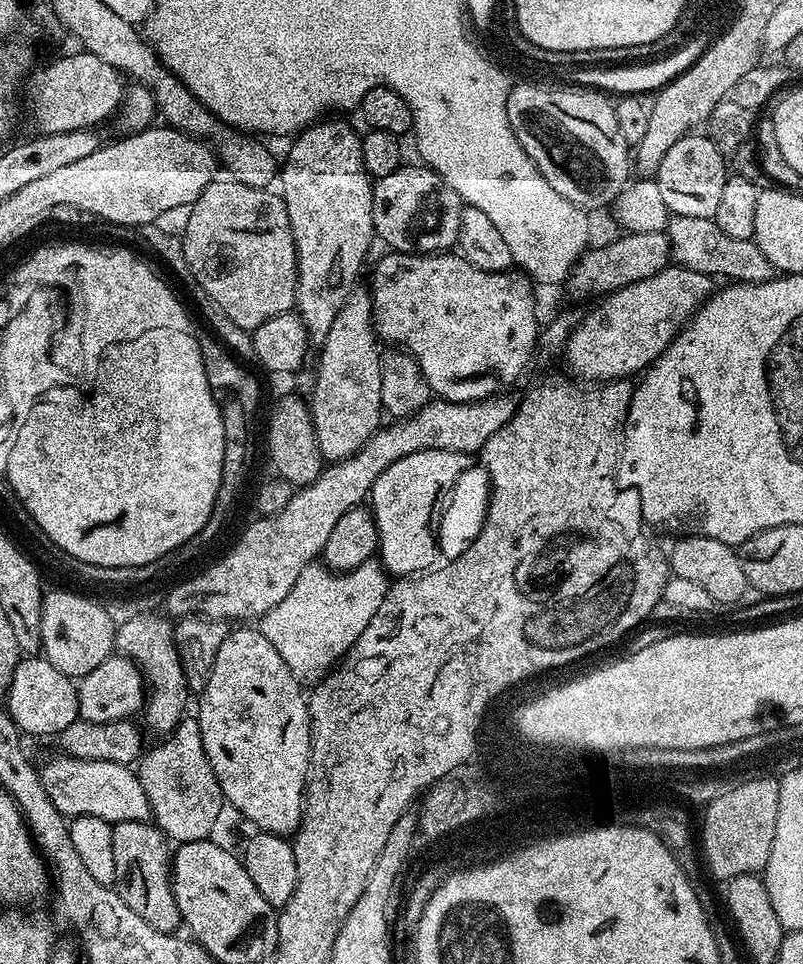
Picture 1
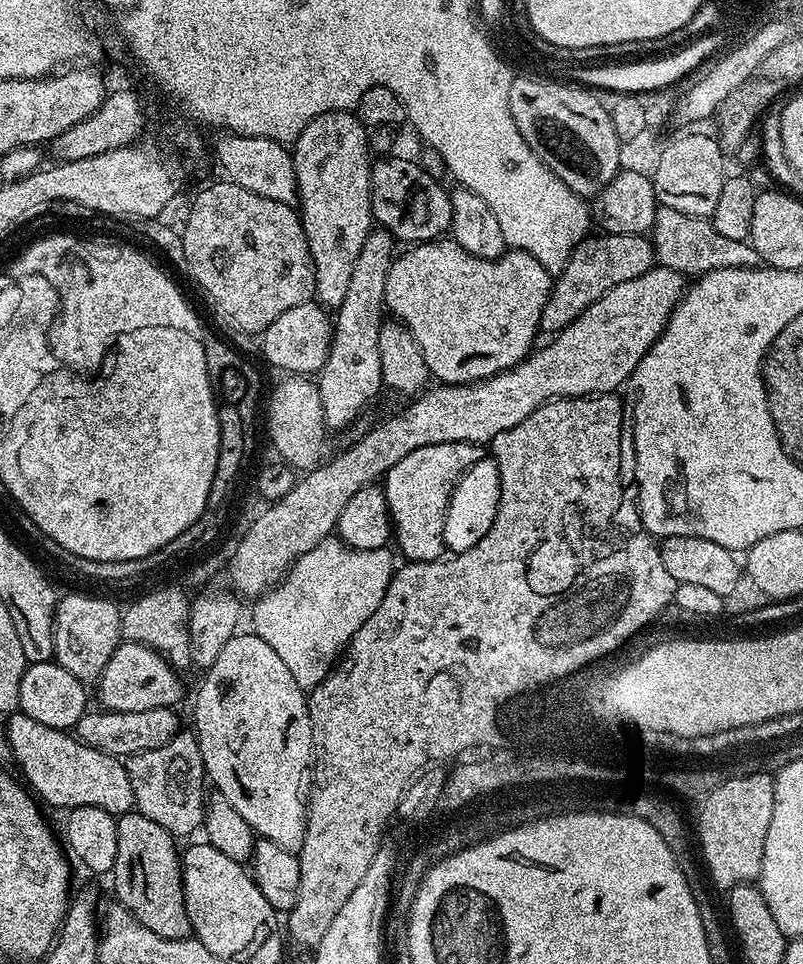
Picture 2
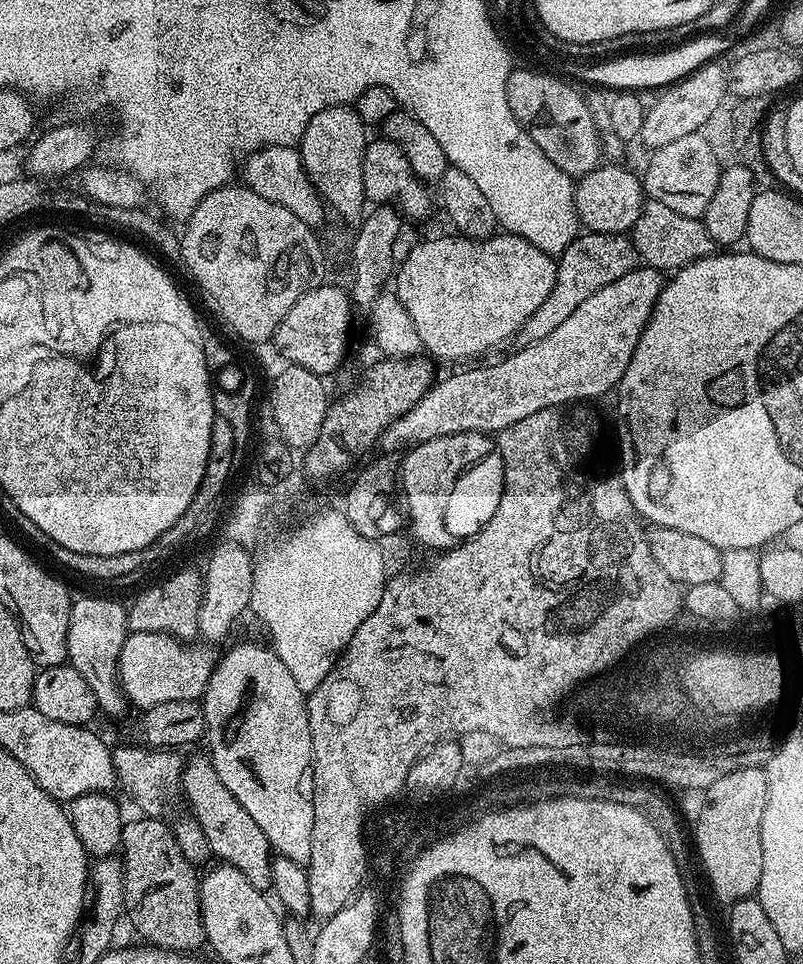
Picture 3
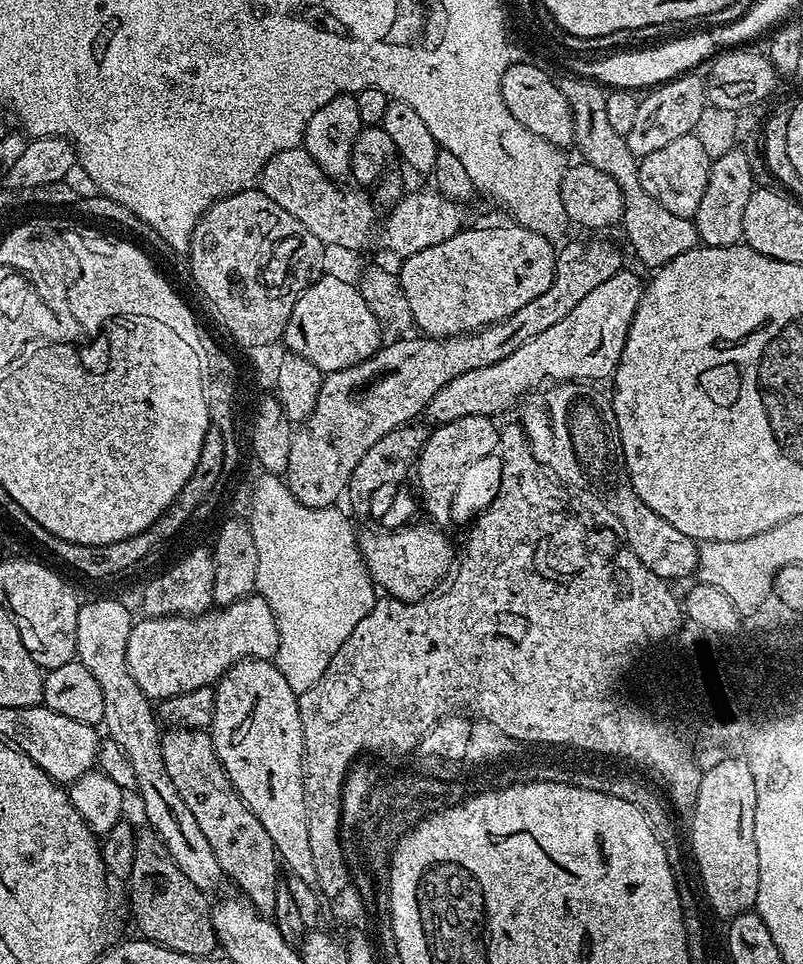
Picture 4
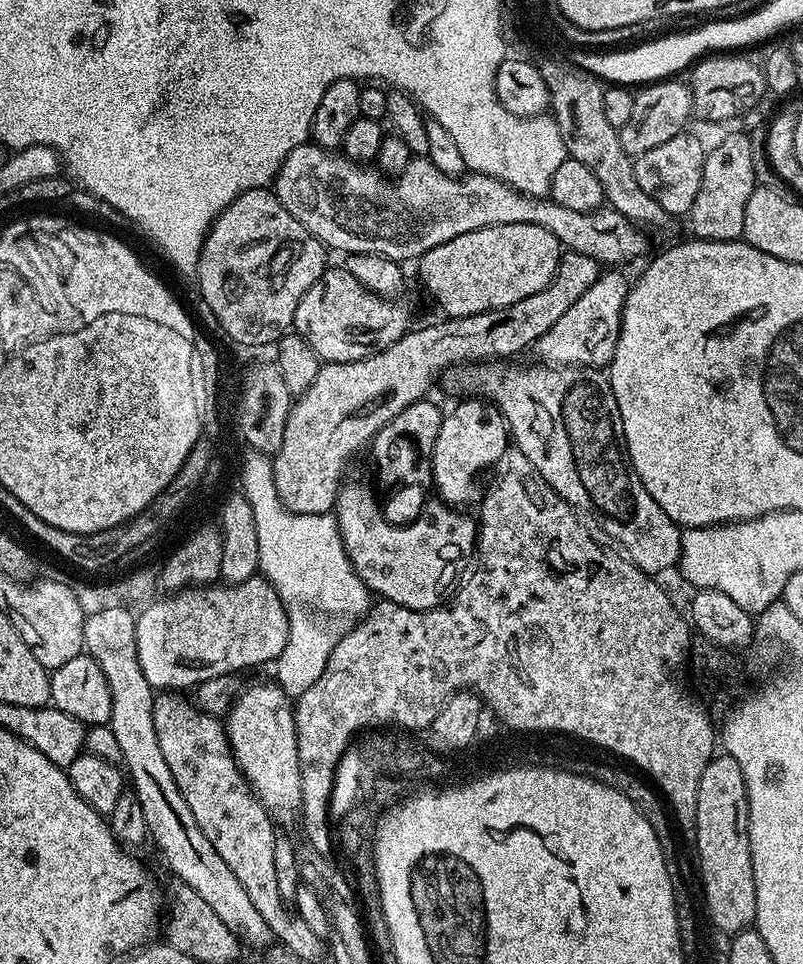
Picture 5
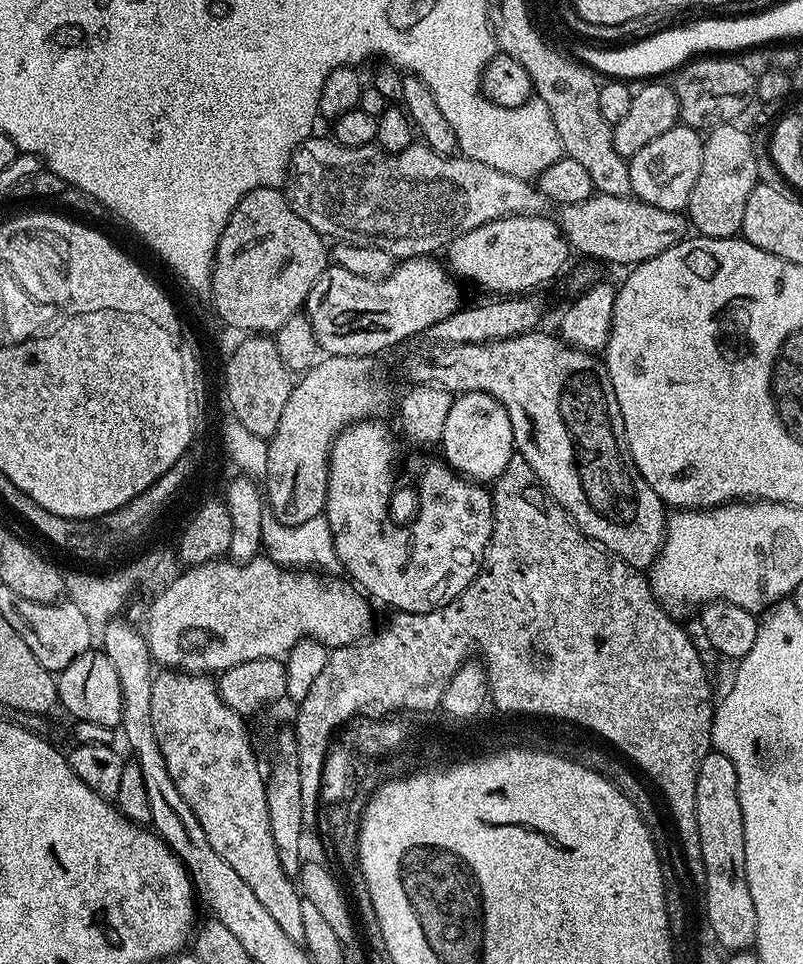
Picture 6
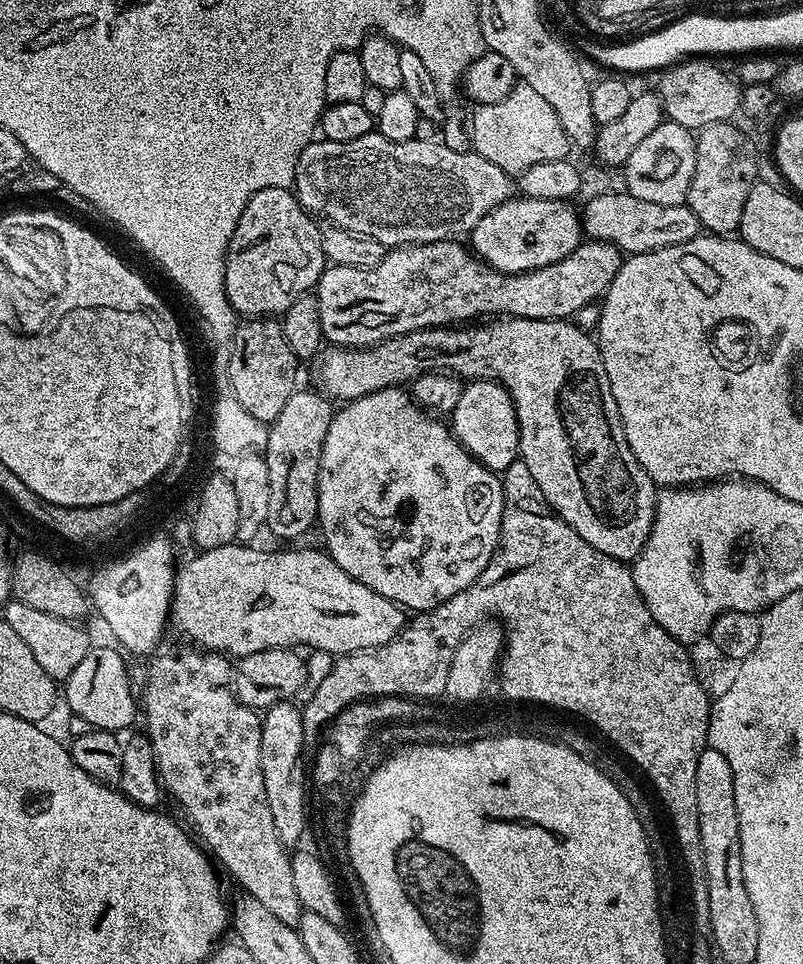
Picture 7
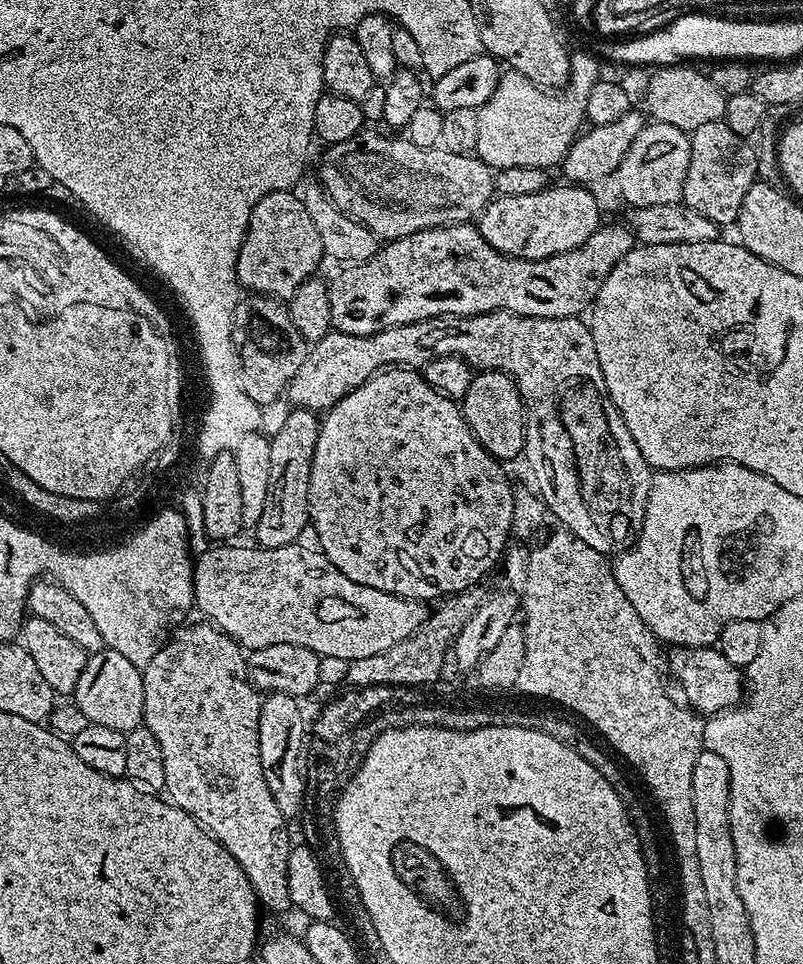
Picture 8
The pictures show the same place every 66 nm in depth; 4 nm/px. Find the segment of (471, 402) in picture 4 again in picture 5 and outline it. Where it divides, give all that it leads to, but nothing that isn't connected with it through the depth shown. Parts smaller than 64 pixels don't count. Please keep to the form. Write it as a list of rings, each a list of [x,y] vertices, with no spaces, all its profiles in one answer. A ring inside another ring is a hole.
[[[601,271],[594,286],[590,286],[590,290],[586,290],[586,294],[582,294],[582,298],[578,298],[578,302],[574,302],[574,306],[570,306],[570,310],[566,310],[566,314],[562,314],[562,318],[558,318],[558,322],[554,322],[554,326],[550,326],[550,330],[536,340],[534,352],[540,355],[537,357],[543,363],[549,366],[572,364],[576,368],[607,369],[614,358],[614,346],[618,346],[622,310],[630,287],[629,277],[624,277],[620,272],[623,271]]]

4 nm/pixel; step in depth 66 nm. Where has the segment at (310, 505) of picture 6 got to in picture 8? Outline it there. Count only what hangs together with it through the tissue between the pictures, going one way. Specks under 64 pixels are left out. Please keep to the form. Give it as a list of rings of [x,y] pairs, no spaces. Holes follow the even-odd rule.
[[[293,407],[292,413],[280,424],[280,429],[270,436],[270,486],[266,498],[266,510],[258,518],[254,529],[255,543],[261,548],[277,548],[295,544],[309,527],[308,475],[314,458],[314,446],[318,442],[320,420],[311,408]]]

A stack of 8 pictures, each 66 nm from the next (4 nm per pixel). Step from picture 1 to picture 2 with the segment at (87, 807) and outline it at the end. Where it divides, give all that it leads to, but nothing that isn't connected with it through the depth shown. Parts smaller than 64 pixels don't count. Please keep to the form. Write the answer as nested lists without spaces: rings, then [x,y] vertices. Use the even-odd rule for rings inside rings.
[[[19,710],[11,713],[7,720],[3,727],[8,735],[11,757],[20,763],[19,775],[45,805],[48,803],[61,810],[102,806],[102,810],[114,817],[133,811],[134,790],[130,788],[130,778],[117,757],[94,750],[94,746],[86,746],[71,731],[42,726],[42,722],[34,722],[34,718]]]

